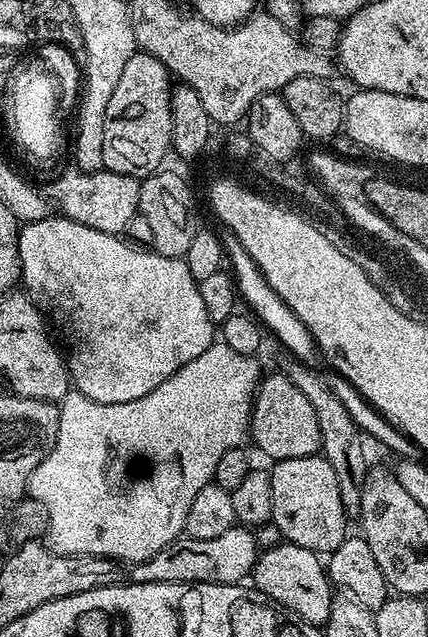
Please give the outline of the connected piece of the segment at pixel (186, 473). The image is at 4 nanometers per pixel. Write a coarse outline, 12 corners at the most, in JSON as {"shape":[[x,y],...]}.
{"shape":[[216,341],[138,401],[69,390],[27,494],[54,555],[184,535],[249,438],[253,356]]}

